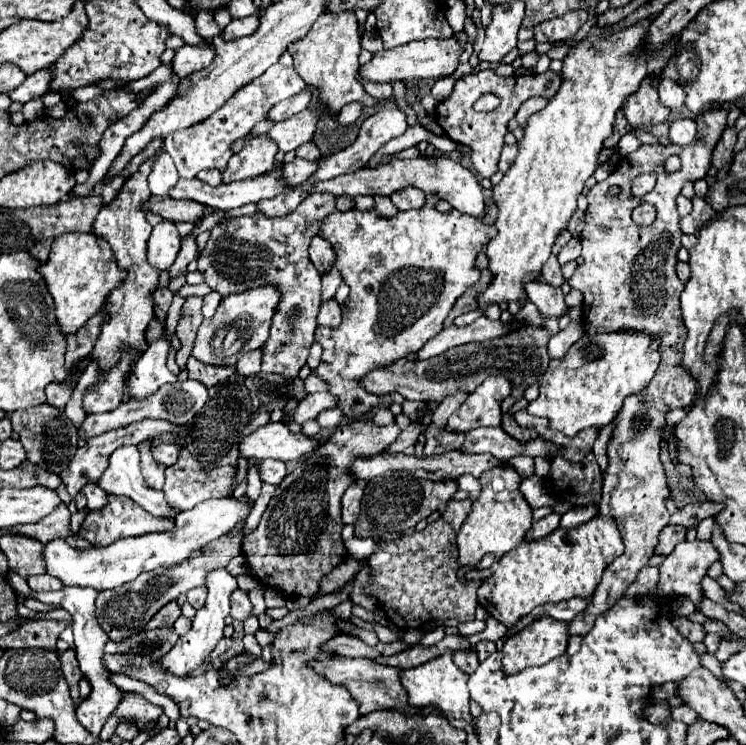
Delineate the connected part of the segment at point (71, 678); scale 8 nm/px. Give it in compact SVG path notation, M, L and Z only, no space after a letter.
M69 648L65 650L63 654L59 654L61 658L61 668L63 668L63 674L65 674L65 680L69 682L69 686L77 684L81 678L77 678L77 656L75 656L75 650Z

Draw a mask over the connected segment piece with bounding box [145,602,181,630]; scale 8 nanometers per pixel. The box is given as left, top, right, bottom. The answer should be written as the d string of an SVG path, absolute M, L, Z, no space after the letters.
M169 602L169 606L163 606L149 622L147 622L147 626L145 628L171 628L173 626L173 622L179 618L179 614L181 614L181 608L179 608L179 604L177 602Z

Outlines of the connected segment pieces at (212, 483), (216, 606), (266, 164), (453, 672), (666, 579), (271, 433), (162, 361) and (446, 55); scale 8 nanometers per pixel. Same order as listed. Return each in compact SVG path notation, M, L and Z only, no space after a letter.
M183 448L179 460L167 468L165 472L165 486L163 486L163 492L169 500L171 506L179 508L179 510L189 510L193 508L195 504L199 502L205 502L209 498L225 498L225 496L231 496L233 490L231 490L231 482L235 478L235 470L231 466L219 466L215 470L201 470L199 468L199 462Z
M215 568L207 574L207 588L209 588L209 596L203 608L197 610L191 630L185 636L181 636L179 642L155 664L161 670L169 670L169 674L177 678L187 678L195 668L199 668L205 662L205 658L211 654L211 650L217 646L217 642L223 638L223 628L225 628L223 620L229 614L229 596L237 588L237 580L225 568Z
M251 136L245 140L245 146L239 154L233 154L223 170L223 182L235 182L245 178L255 178L257 174L265 174L275 164L277 144L267 136Z
M449 650L443 656L433 658L429 662L421 664L421 666L415 666L415 668L409 668L409 670L401 670L401 684L405 686L405 690L409 694L409 706L421 708L421 706L435 704L435 706L441 708L441 712L449 712L455 718L471 722L467 678L469 676L455 666L453 652L449 652Z
M681 542L659 566L659 596L687 596L697 605L701 598L701 578L707 568L719 560L719 552L711 542Z
M269 422L267 426L261 426L253 434L249 434L239 450L241 456L249 458L275 458L275 460L299 460L305 454L311 454L313 450L319 448L317 438L307 438L303 434L293 434L285 424Z
M165 336L157 338L157 342L149 342L147 352L137 360L133 374L129 376L127 392L133 400L143 400L157 392L167 382L177 382L177 376L167 370L167 354L169 340Z
M443 38L443 40L421 40L409 42L405 46L397 46L393 50L381 50L373 54L373 60L361 66L361 74L373 82L395 82L395 80L415 80L415 78L445 78L455 72L459 66L459 56L463 54L461 44L457 38Z

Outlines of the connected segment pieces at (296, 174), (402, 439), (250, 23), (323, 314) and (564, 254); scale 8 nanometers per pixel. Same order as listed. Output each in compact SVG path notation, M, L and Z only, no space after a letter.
M295 158L291 164L285 164L283 170L285 170L285 182L293 182L293 186L299 186L317 170L317 162Z
M411 422L409 428L405 428L405 430L399 434L399 438L397 438L393 444L389 444L389 448L385 448L385 452L389 452L389 454L403 452L407 446L413 446L413 444L417 442L417 436L419 436L419 434L421 434L421 428L419 428L415 422Z
M247 16L247 18L231 20L231 24L223 30L223 38L235 40L235 38L241 38L241 36L249 36L257 30L257 26L259 26L259 16Z
M335 298L327 300L321 304L321 310L319 310L319 316L317 316L317 326L319 324L329 324L331 328L335 328L339 322L341 322L341 308L339 304L335 302Z
M573 236L557 255L559 263L564 265L567 262L576 260L581 255L581 249L580 238Z

